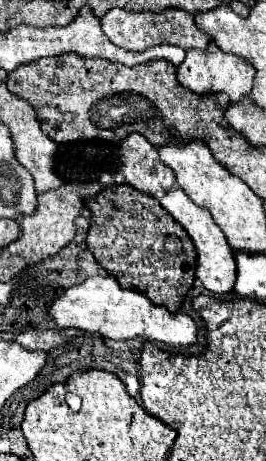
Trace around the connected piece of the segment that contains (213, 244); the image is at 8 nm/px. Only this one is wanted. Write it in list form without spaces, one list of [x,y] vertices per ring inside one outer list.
[[[172,188],[168,190],[160,204],[164,206],[164,210],[188,232],[188,236],[192,238],[194,246],[196,246],[196,278],[204,284],[206,290],[210,292],[216,292],[216,294],[226,294],[232,290],[234,286],[234,280],[236,280],[236,266],[234,266],[234,254],[232,254],[232,248],[224,236],[224,232],[216,226],[216,222],[212,220],[210,212],[196,206],[188,194],[182,190],[182,188]]]

